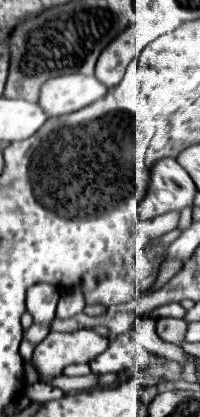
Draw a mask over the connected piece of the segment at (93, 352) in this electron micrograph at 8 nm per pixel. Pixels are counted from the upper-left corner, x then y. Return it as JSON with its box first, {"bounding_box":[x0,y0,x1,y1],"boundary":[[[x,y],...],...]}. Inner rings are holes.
{"bounding_box":[32,330,110,378],"boundary":[[[94,330],[50,332],[34,350],[32,360],[40,376],[54,378],[70,364],[90,364],[96,356],[106,352],[110,340],[94,334]]]}

